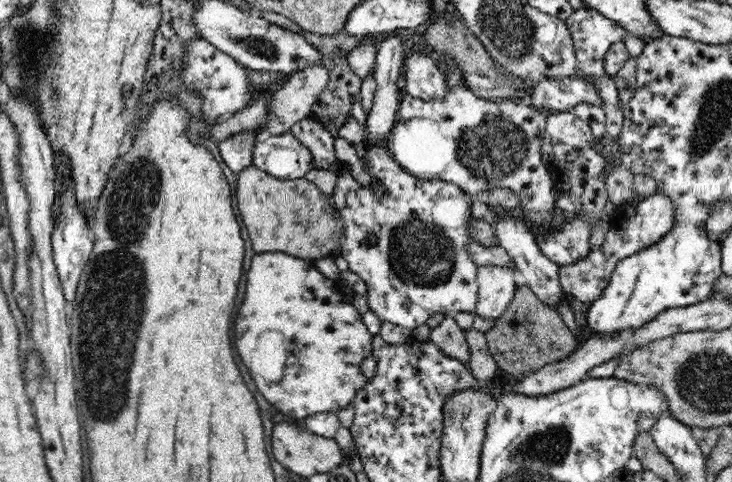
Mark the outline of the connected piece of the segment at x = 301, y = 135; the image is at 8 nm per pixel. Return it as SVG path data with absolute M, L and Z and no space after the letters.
M309 118L295 122L290 132L314 155L314 165L316 165L314 171L329 175L329 166L336 159L334 135Z

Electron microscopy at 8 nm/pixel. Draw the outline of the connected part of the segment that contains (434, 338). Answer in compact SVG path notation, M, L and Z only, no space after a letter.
M449 314L431 330L429 340L444 356L452 357L452 360L465 364L470 356L465 332L464 329L458 327L457 322Z

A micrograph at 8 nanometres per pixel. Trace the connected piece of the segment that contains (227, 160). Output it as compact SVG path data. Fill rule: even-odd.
M244 131L228 136L227 139L220 141L217 144L217 147L221 154L220 161L223 167L238 173L247 169L249 166L252 166L254 142L260 138L262 139L268 132L269 131L264 133L253 133L252 131Z

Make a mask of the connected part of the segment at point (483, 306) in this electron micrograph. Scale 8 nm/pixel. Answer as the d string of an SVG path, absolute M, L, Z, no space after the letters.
M497 264L477 267L479 293L474 314L484 320L499 319L505 314L519 290L514 282L516 270L513 266Z

